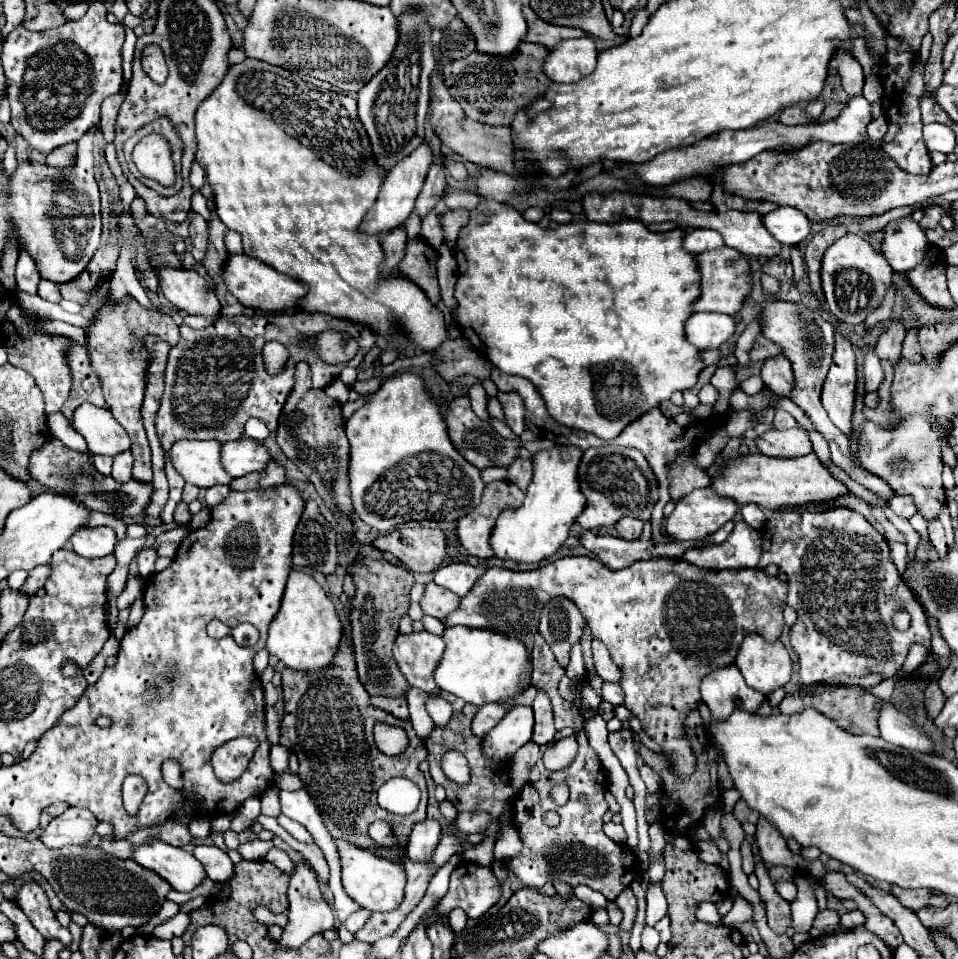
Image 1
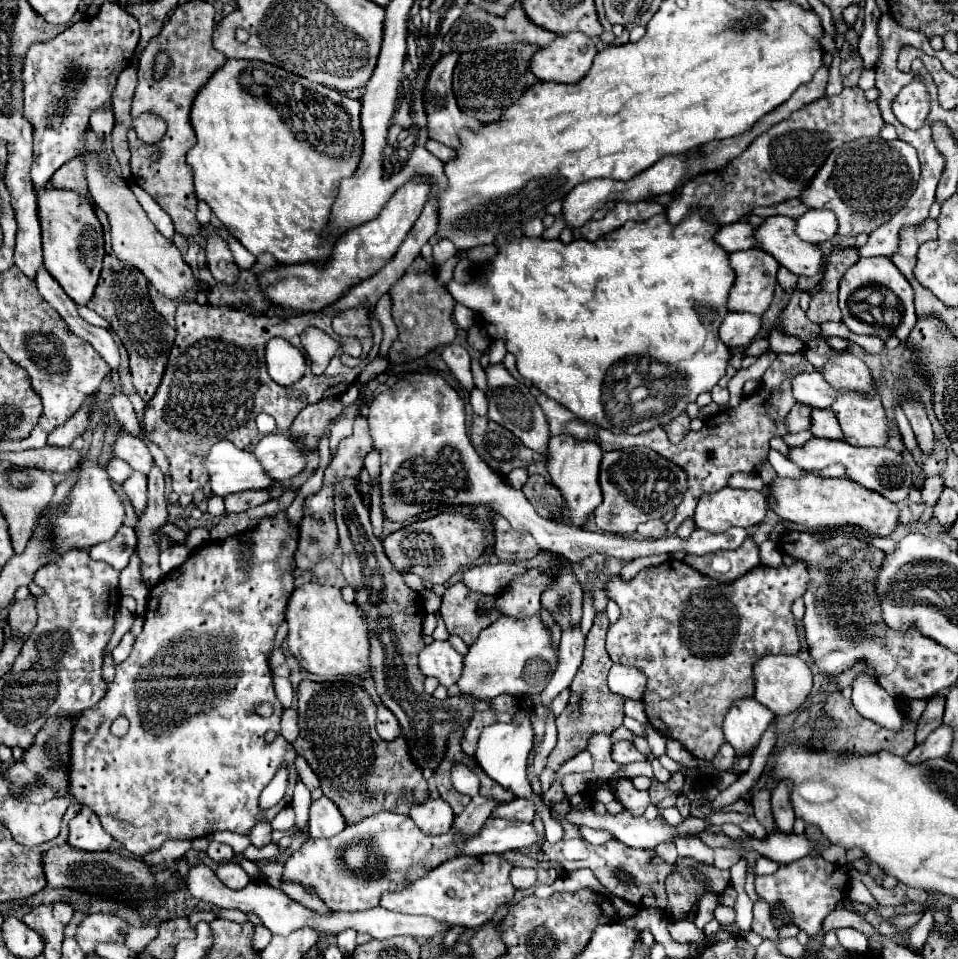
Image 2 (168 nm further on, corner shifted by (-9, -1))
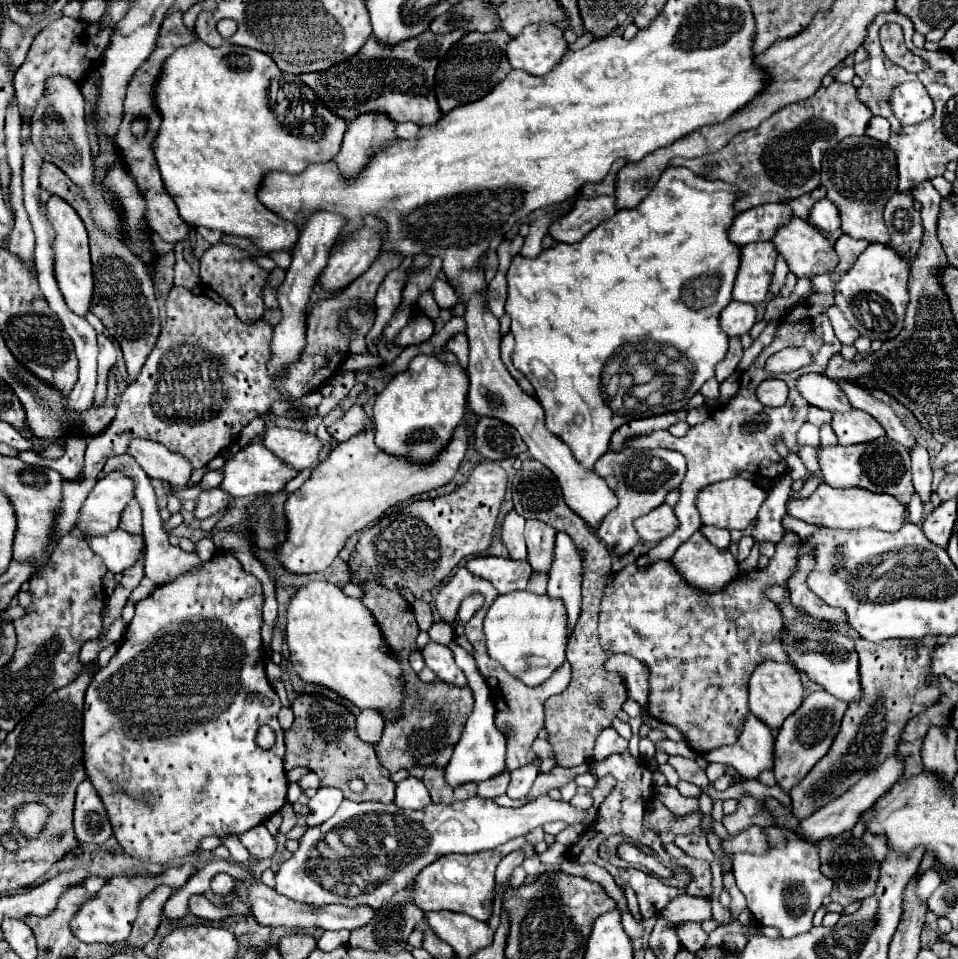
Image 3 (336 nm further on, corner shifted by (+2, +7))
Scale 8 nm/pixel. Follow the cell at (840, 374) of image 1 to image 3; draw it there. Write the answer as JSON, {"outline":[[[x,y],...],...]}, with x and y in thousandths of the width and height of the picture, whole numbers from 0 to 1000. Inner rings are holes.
{"outline":[[[889,428],[887,432],[871,432],[868,448],[873,450],[875,461],[879,465],[910,461],[912,457],[919,457],[925,453],[916,442],[916,438],[908,436],[908,432],[900,428]]]}

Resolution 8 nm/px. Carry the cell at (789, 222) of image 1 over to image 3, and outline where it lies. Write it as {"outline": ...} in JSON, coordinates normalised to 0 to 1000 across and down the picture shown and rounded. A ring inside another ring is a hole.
{"outline":[[[858,206],[856,211],[850,213],[848,221],[846,221],[846,234],[852,236],[854,240],[858,242],[868,242],[873,238],[877,238],[877,223],[875,223],[875,217],[868,209],[864,206]]]}

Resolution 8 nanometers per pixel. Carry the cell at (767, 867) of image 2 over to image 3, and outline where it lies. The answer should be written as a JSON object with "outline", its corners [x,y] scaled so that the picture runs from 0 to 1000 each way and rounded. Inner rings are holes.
{"outline":[[[729,868],[710,870],[710,872],[706,872],[704,878],[706,878],[706,882],[710,882],[722,895],[733,895],[733,897],[739,897],[739,899],[745,897],[745,891],[741,888],[737,874],[733,870],[729,870]]]}

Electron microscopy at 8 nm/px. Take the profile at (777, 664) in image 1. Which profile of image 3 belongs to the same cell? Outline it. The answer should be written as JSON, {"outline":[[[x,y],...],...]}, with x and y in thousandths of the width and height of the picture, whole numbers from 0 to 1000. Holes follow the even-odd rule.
{"outline":[[[795,690],[783,707],[783,742],[800,753],[800,757],[804,757],[806,761],[814,761],[816,753],[829,745],[835,734],[839,730],[839,717],[835,711],[835,703],[833,699],[829,699],[829,694],[825,694],[825,690]]]}

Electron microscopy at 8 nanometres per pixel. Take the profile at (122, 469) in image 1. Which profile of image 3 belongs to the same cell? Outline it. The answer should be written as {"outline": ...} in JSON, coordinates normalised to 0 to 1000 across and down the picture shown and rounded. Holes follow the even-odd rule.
{"outline":[[[138,521],[136,528],[132,528],[125,542],[125,551],[134,557],[148,557],[148,532],[144,532],[142,521]]]}

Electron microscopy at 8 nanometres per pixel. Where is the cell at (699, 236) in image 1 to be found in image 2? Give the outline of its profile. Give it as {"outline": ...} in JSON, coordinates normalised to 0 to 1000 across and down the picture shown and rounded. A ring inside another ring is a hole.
{"outline":[[[761,234],[761,236],[753,236],[744,248],[746,254],[751,254],[757,263],[769,263],[769,261],[778,261],[788,257],[786,252],[786,236],[784,234]]]}

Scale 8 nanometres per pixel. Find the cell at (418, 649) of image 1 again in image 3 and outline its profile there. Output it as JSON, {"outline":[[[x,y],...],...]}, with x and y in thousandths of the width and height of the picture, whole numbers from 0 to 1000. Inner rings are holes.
{"outline":[[[447,669],[445,676],[441,678],[441,684],[445,688],[445,694],[451,697],[461,711],[474,713],[474,715],[486,715],[486,705],[476,694],[474,684],[472,684],[468,674],[461,674],[461,672],[455,672],[455,669]]]}

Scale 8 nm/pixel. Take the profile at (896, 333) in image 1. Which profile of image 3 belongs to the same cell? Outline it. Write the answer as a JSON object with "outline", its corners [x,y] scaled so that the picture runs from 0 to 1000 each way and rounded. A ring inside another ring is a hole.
{"outline":[[[956,463],[954,469],[950,469],[950,475],[952,475],[954,509],[956,509],[962,526],[967,526],[973,515],[973,484],[971,484],[969,471],[960,463]]]}

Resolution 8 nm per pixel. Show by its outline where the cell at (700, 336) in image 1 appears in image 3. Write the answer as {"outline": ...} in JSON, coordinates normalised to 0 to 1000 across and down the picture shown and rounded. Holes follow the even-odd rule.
{"outline":[[[762,315],[752,330],[752,340],[760,350],[775,350],[783,346],[789,336],[789,319],[779,315]]]}

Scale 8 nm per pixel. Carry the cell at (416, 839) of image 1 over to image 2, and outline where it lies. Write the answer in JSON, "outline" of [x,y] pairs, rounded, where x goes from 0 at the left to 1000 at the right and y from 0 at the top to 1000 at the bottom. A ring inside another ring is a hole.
{"outline":[[[448,832],[444,838],[439,840],[431,840],[427,851],[431,853],[431,857],[435,859],[435,863],[444,870],[465,870],[471,865],[471,857],[473,857],[473,845],[467,836],[452,834]]]}

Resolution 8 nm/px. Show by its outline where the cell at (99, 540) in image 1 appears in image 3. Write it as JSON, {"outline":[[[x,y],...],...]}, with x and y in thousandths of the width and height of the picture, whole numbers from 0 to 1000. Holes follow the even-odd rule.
{"outline":[[[119,553],[111,559],[100,559],[92,563],[94,571],[109,584],[115,596],[127,599],[138,592],[150,578],[152,567],[148,559],[132,557],[129,553]]]}

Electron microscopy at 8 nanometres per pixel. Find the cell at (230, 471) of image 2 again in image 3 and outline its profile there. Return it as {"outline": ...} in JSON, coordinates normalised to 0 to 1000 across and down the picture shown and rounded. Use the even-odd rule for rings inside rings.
{"outline":[[[265,461],[257,467],[253,467],[244,478],[236,480],[234,484],[234,503],[232,511],[236,511],[242,517],[284,517],[288,513],[294,513],[296,507],[311,496],[311,490],[299,482],[294,482],[290,475],[282,473],[280,467]]]}

